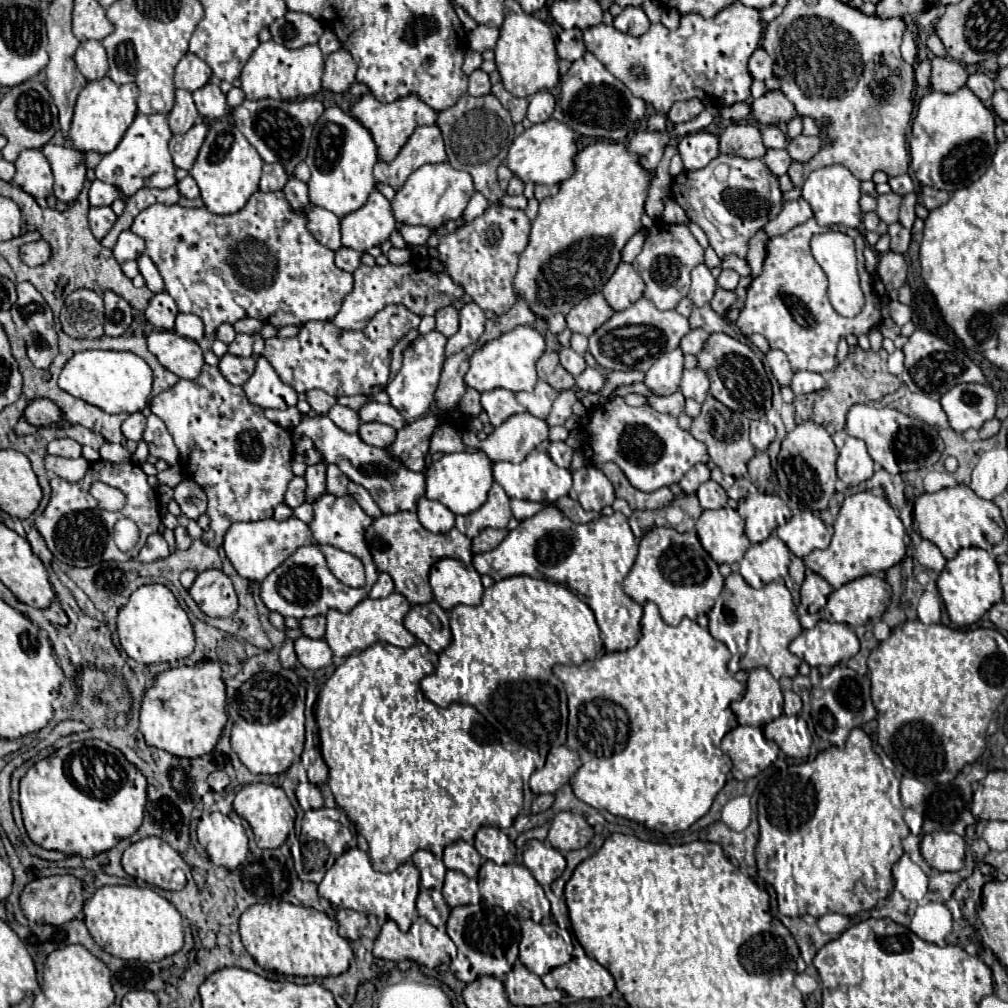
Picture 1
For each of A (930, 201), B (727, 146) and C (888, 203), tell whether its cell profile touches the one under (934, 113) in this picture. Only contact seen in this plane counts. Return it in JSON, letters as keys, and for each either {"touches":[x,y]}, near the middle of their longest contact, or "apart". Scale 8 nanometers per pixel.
{"A":{"touches":[935,188]},"B":"apart","C":"apart"}

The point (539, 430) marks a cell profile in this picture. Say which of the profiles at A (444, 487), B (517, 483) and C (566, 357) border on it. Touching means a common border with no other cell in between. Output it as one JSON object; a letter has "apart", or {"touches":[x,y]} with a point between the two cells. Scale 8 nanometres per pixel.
{"A":{"touches":[486,454]},"B":{"touches":[516,462]},"C":"apart"}

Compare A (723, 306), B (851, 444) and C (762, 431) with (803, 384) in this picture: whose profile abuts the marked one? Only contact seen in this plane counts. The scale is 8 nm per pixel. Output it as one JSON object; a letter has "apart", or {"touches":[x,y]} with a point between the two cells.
{"A":"apart","B":"apart","C":"apart"}

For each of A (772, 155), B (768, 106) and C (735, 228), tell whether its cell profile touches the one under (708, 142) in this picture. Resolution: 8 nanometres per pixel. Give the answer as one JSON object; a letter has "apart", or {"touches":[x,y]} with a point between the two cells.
{"A":"apart","B":"apart","C":{"touches":[703,166]}}

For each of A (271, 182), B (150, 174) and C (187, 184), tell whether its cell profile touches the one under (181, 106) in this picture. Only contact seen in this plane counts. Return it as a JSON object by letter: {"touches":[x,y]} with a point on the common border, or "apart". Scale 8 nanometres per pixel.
{"A":"apart","B":{"touches":[169,126]},"C":"apart"}

